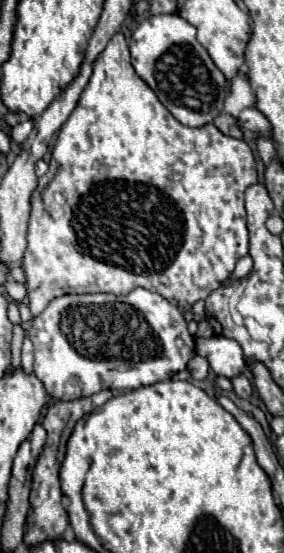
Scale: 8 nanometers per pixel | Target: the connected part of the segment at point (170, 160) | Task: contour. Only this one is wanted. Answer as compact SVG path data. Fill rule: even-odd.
M115 33L107 47L93 61L93 73L89 77L87 87L81 93L81 99L75 111L69 115L67 123L61 127L57 145L51 151L49 171L39 179L37 189L31 193L31 219L27 231L27 251L23 259L23 269L27 273L27 293L29 293L29 309L37 317L45 311L45 307L61 295L67 293L113 293L125 295L135 287L145 287L163 295L169 303L177 305L183 311L189 311L195 301L209 297L211 291L221 287L221 283L231 275L235 263L247 255L247 221L243 207L243 193L249 185L257 183L255 157L251 147L241 141L223 135L215 125L205 125L201 129L191 129L181 125L167 107L157 99L153 89L145 85L145 81L135 73L129 57L129 45L123 33Z

